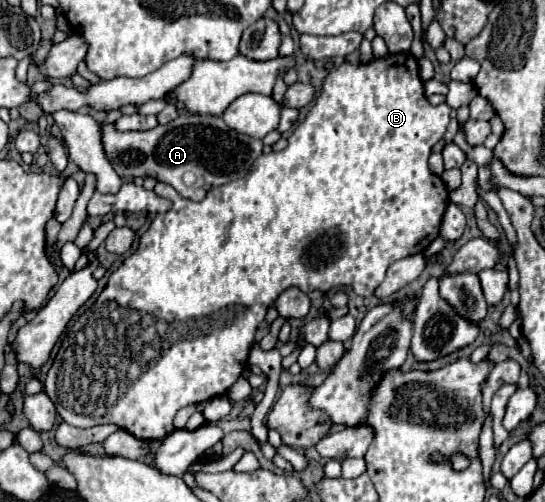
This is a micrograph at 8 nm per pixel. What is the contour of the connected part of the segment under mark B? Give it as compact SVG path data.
M390 53L388 57L372 59L370 63L344 61L326 75L322 89L314 99L314 105L308 111L306 119L288 137L286 149L272 151L270 155L260 155L246 177L212 189L204 201L188 201L180 197L170 185L156 183L154 193L158 197L170 199L174 203L172 209L168 213L158 213L154 217L150 229L140 237L138 249L130 257L126 257L116 271L110 273L108 285L98 295L96 303L90 309L86 309L68 329L66 337L62 339L60 351L48 371L46 395L52 399L58 415L72 427L94 427L114 423L120 429L126 429L128 433L144 441L164 439L168 433L174 431L172 419L178 409L224 395L242 375L248 353L254 345L256 329L260 321L264 321L268 309L268 305L264 305L262 301L270 301L272 305L272 301L276 301L276 297L280 295L280 289L288 289L288 285L296 285L304 293L316 289L326 293L342 285L354 287L354 291L362 297L372 297L376 287L384 281L386 269L394 261L424 251L440 235L440 221L448 205L448 189L440 177L432 175L428 159L434 143L438 143L440 137L446 133L448 123L450 107L432 107L428 103L424 95L424 81L420 81L418 59L412 53Z

